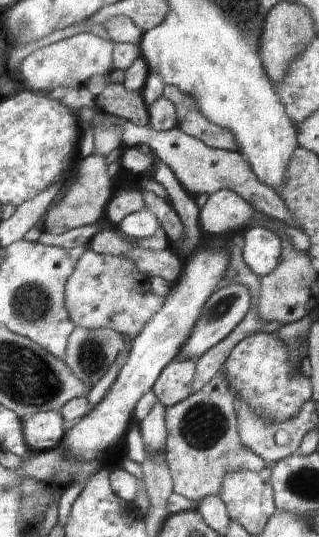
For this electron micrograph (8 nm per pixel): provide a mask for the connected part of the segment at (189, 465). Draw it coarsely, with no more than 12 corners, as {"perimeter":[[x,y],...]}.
{"perimeter":[[224,373],[166,409],[174,493],[220,497],[269,465],[240,439]]}

